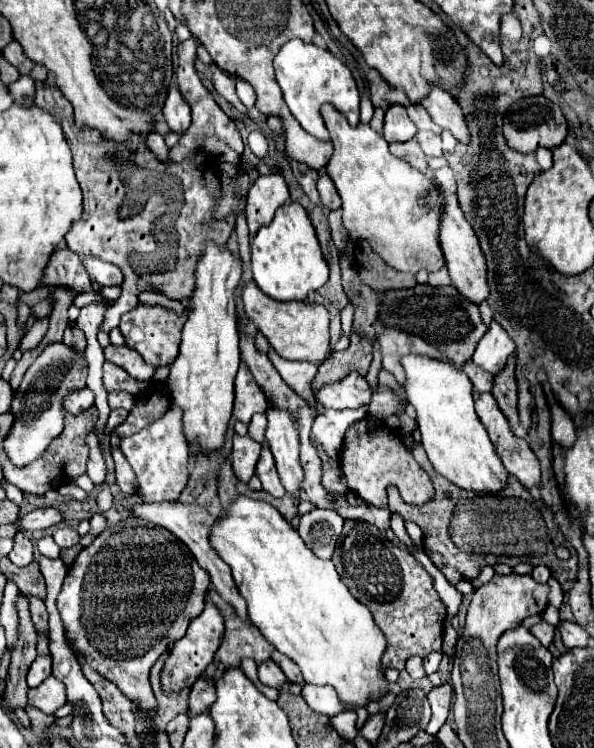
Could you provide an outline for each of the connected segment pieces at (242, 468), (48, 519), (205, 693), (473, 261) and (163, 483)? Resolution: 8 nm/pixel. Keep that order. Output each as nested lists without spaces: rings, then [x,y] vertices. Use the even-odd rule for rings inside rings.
[[[234,434],[234,450],[232,450],[232,470],[238,480],[248,482],[254,476],[256,462],[260,458],[262,446],[254,442],[250,436]]]
[[[40,508],[40,510],[32,510],[30,514],[22,516],[22,524],[18,524],[22,530],[36,534],[36,532],[44,532],[50,526],[62,522],[62,512],[58,508]]]
[[[200,678],[192,690],[190,690],[190,700],[188,700],[188,710],[190,710],[190,718],[196,716],[196,712],[208,712],[210,704],[216,700],[216,692],[214,692],[214,682],[206,682],[204,678]]]
[[[442,192],[444,194],[444,214],[442,214],[442,228],[440,228],[440,244],[442,244],[442,252],[446,258],[446,268],[450,274],[450,282],[452,286],[466,298],[472,300],[474,304],[480,304],[482,300],[488,298],[488,284],[486,284],[486,258],[480,252],[480,244],[476,240],[476,234],[472,232],[472,226],[468,224],[468,220],[464,218],[456,194],[452,192]]]
[[[176,404],[170,410],[144,430],[122,440],[122,454],[134,468],[140,480],[140,498],[142,502],[162,502],[162,500],[178,500],[180,492],[188,482],[188,444],[182,434],[182,412]]]

